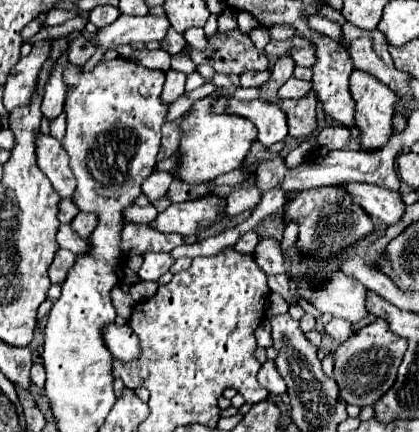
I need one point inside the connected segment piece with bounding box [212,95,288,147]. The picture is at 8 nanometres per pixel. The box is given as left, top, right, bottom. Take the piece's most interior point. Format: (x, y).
(271, 121)

